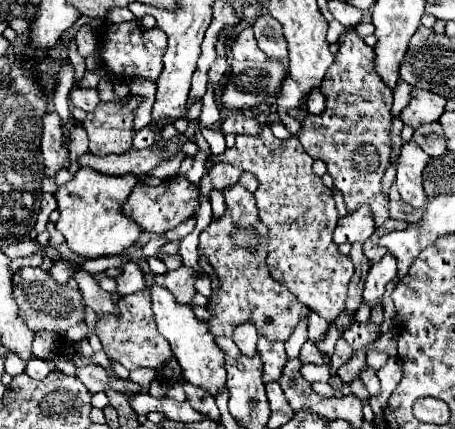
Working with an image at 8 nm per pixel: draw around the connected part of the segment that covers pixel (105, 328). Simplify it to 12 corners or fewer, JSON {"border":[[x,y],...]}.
{"border":[[149,290],[121,296],[97,336],[109,360],[161,372],[173,356]]}

